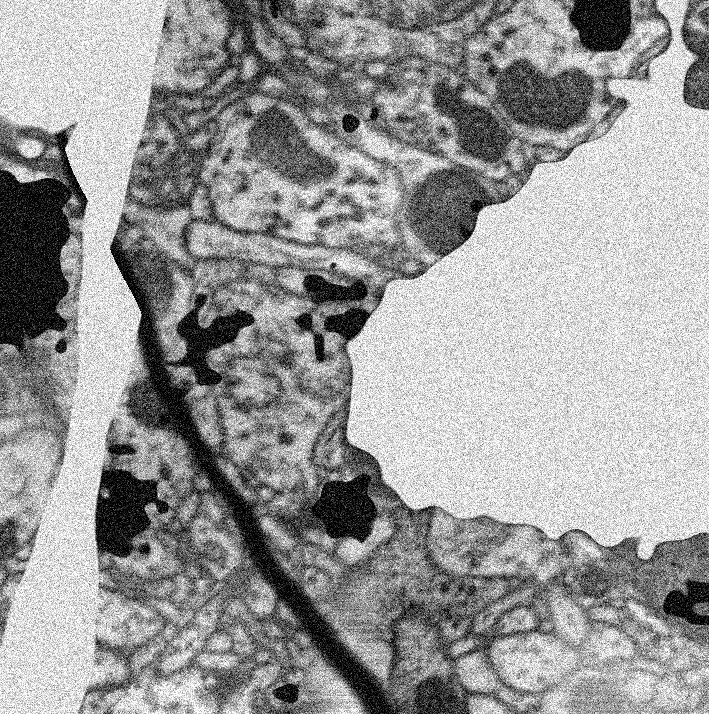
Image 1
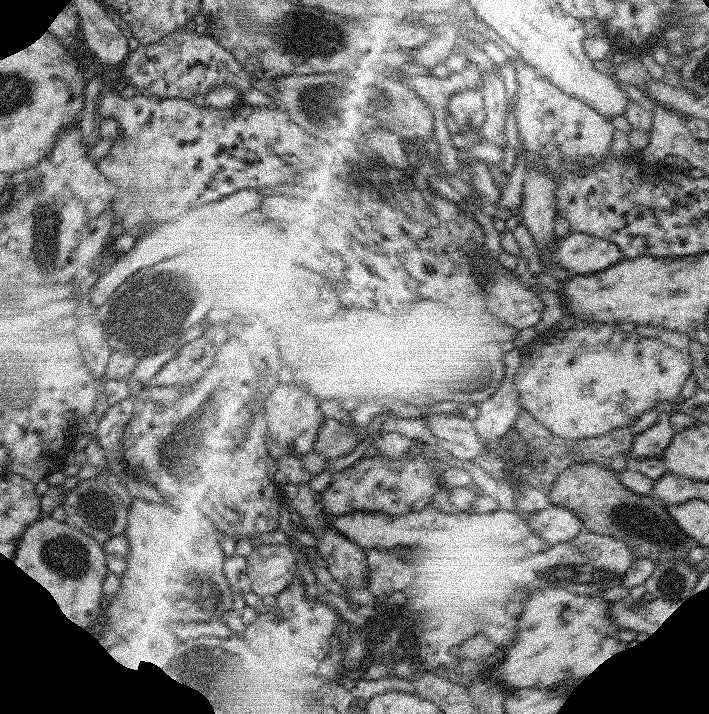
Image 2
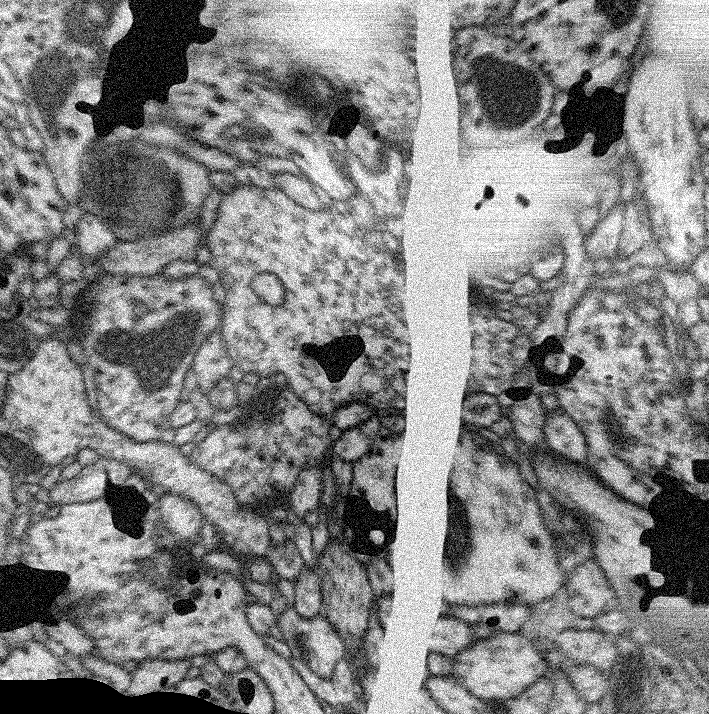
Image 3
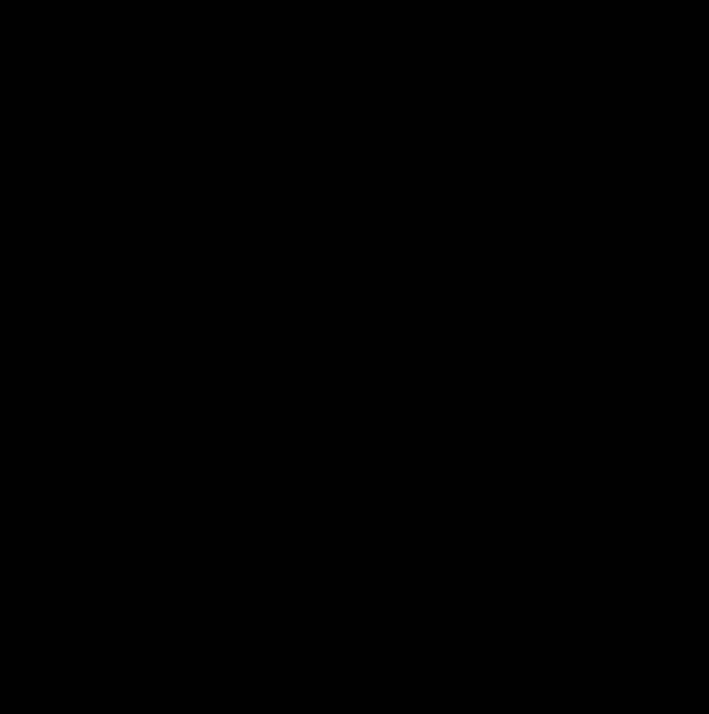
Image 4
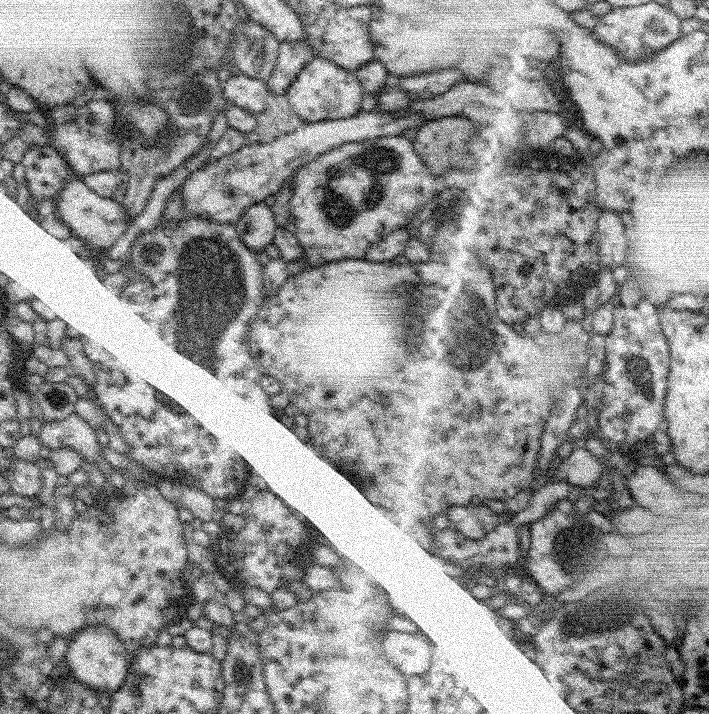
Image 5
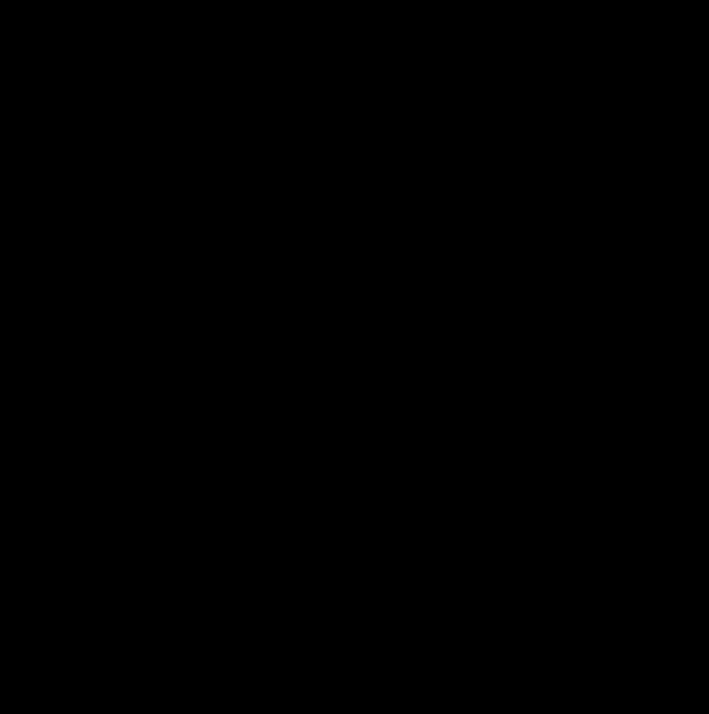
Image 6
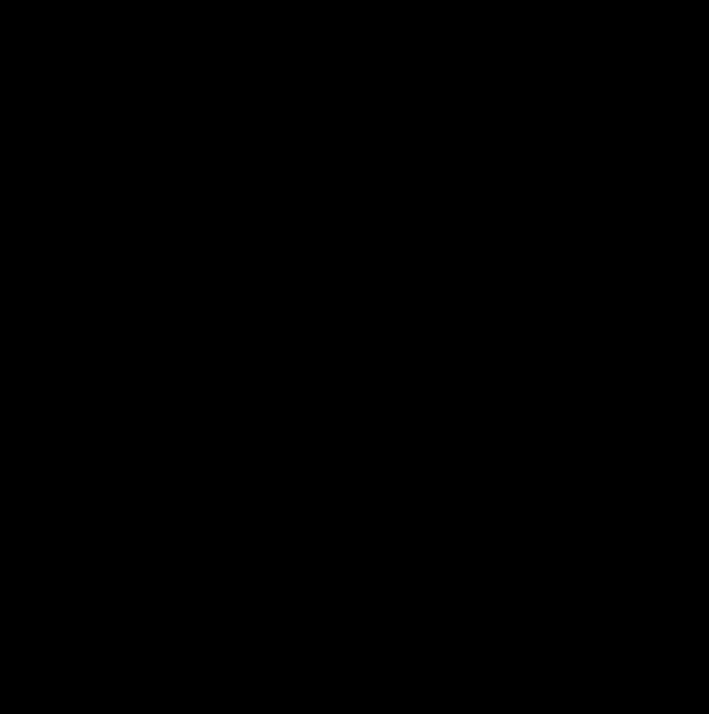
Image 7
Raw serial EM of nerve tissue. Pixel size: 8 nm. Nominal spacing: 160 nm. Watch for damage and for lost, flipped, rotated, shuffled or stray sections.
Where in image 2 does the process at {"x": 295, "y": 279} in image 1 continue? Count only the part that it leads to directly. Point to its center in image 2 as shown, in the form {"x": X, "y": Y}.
{"x": 282, "y": 208}

